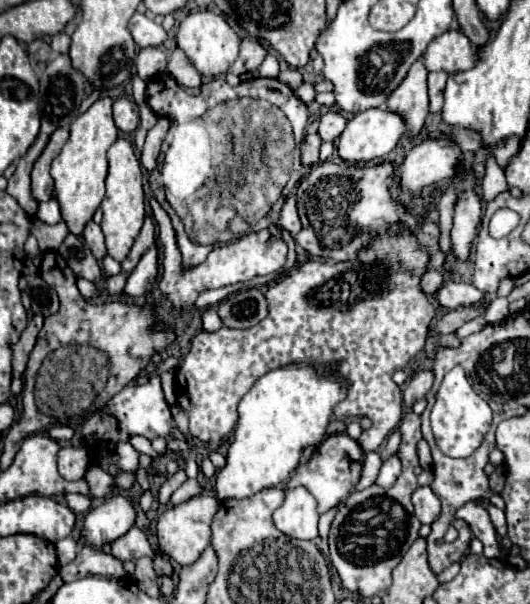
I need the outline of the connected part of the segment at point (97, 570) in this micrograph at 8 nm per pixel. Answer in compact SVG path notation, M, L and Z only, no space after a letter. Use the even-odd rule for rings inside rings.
M83 546L71 564L59 568L59 574L63 582L73 582L93 574L105 578L125 578L125 568L121 560L113 558L113 554L107 554L93 546Z

